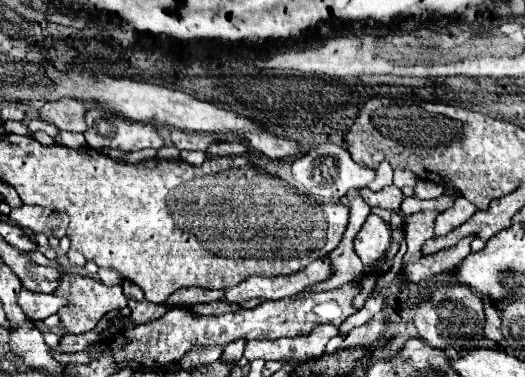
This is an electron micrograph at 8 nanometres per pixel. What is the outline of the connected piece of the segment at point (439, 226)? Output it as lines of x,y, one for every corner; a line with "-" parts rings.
458,197
450,209
442,211
436,219
436,235
448,235
452,229
460,227
464,221
468,221
476,213
476,205
466,201
464,197

